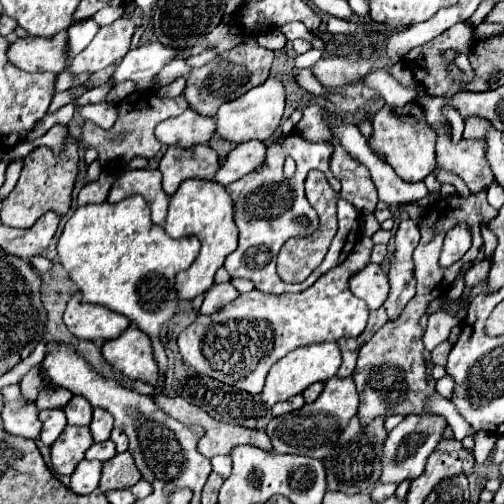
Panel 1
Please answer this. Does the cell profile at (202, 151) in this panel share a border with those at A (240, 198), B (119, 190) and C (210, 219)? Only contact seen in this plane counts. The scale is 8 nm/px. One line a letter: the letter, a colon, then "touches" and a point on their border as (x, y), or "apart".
A: apart
B: touches (161, 183)
C: touches (191, 178)

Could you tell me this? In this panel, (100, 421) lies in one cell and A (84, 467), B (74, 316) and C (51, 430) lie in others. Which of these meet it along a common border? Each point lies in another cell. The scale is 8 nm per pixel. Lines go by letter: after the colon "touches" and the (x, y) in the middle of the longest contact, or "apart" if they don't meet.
A: apart
B: apart
C: apart

